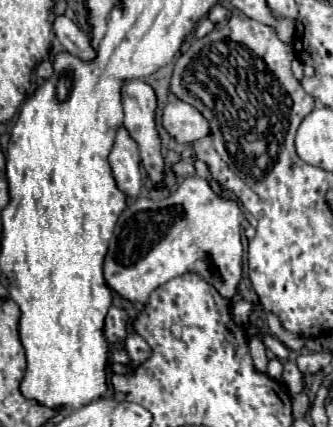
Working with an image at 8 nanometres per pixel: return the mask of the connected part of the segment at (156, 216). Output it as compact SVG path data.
M199 176L185 178L183 184L165 200L155 202L151 198L137 198L129 202L129 206L121 212L117 220L113 238L109 242L109 252L103 264L105 284L129 302L145 304L149 300L149 294L161 284L185 272L197 272L209 284L213 284L221 292L221 296L233 298L241 280L241 262L243 262L241 222L243 212L237 200L215 194L211 184Z

